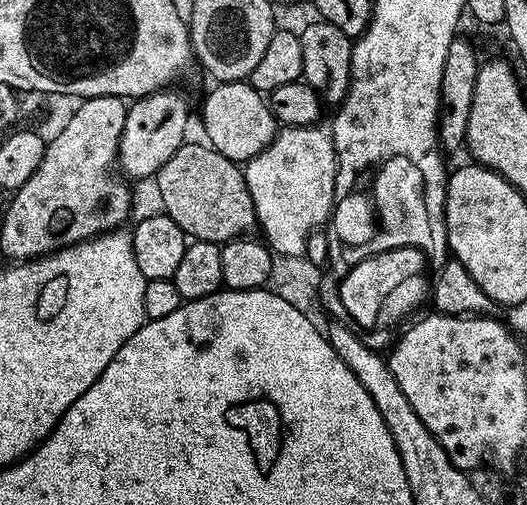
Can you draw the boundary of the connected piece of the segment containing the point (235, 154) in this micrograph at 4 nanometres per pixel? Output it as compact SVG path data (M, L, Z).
M225 80L217 83L204 100L200 116L204 119L207 143L218 154L237 162L247 162L262 153L275 139L278 125L268 108L267 99L251 83L243 80Z

